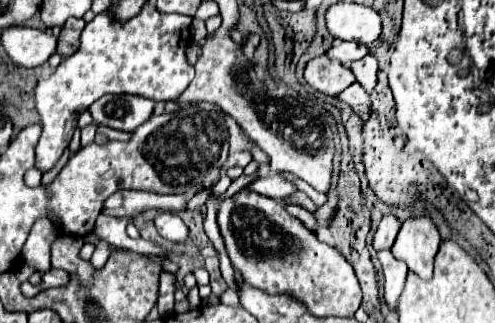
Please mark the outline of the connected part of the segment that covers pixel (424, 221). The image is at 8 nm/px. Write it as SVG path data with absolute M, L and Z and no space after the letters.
M420 215L402 223L400 233L392 245L392 253L396 253L396 259L404 259L410 271L416 271L416 275L422 279L430 279L438 247L438 227L428 215Z

